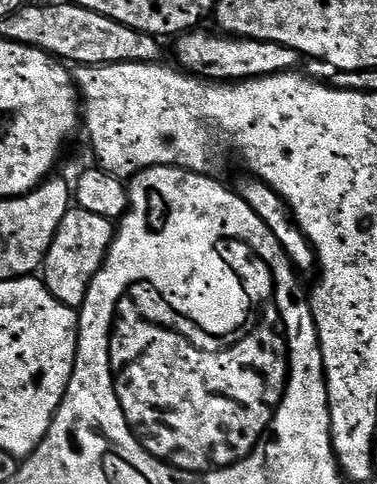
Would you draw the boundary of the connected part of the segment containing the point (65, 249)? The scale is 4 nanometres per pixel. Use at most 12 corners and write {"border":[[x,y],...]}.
{"border":[[71,208],[43,281],[74,308],[101,271],[114,223]]}

